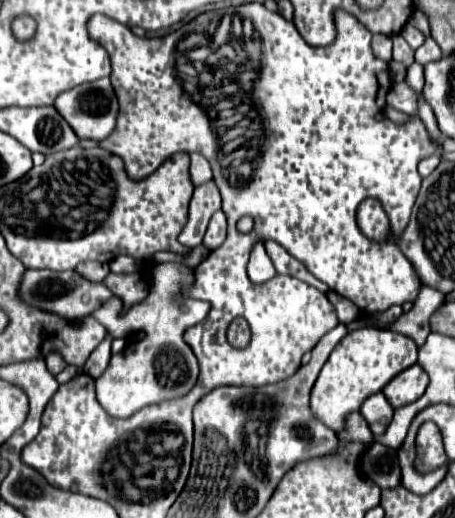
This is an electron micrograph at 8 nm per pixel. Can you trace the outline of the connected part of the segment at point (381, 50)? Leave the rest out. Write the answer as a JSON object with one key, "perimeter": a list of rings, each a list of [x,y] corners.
{"perimeter":[[[376,34],[372,38],[372,48],[374,48],[374,54],[386,62],[392,59],[392,39],[391,36]]]}

